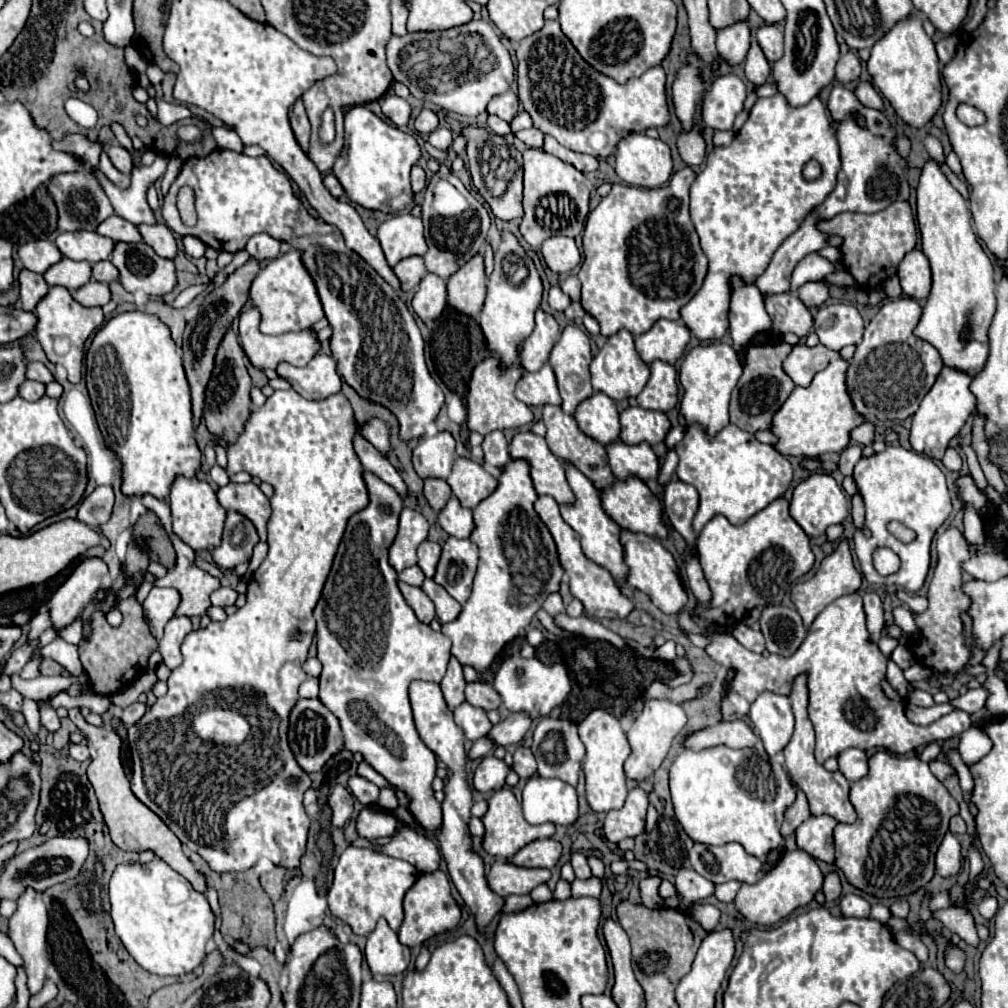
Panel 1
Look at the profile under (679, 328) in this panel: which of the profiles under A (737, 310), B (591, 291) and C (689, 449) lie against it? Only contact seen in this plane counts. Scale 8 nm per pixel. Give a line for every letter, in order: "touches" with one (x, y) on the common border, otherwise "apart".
A: apart
B: touches (655, 322)
C: apart

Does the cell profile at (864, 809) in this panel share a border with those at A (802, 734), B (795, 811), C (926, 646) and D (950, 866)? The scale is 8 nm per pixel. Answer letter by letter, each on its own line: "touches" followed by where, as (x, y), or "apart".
A: touches (853, 808)
B: apart
C: apart
D: touches (937, 851)

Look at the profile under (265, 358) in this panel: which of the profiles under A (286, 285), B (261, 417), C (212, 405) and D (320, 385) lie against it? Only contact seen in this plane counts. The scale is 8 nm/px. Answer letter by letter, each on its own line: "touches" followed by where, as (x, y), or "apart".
A: touches (273, 334)
B: apart
C: touches (242, 346)
D: touches (294, 364)

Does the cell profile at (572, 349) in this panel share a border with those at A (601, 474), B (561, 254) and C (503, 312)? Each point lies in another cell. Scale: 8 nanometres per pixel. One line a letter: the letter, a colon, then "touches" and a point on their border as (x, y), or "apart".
A: touches (565, 411)
B: apart
C: apart

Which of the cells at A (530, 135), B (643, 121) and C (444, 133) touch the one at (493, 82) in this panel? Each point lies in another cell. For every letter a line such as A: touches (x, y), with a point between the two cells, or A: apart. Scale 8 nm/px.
A: apart
B: touches (515, 64)
C: apart

